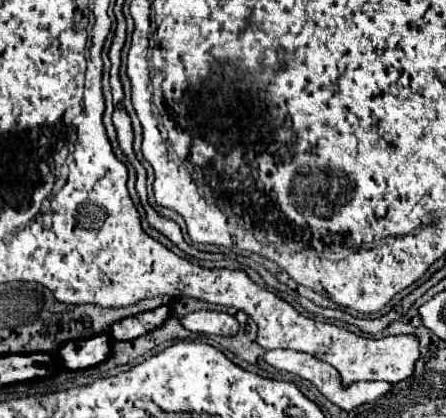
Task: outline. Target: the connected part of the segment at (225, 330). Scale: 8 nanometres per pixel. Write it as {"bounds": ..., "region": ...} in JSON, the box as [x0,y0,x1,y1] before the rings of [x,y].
{"bounds":[180,310,240,336],"region":[[[212,310],[190,312],[180,318],[180,324],[190,332],[220,334],[220,336],[232,336],[240,328],[234,316],[224,314],[224,312],[212,312]]]}

